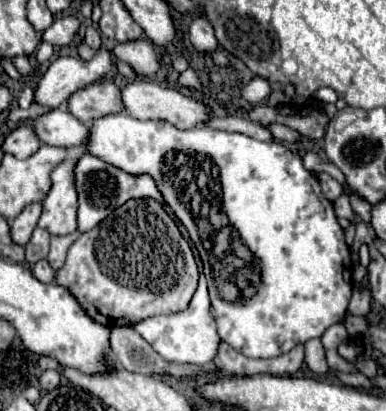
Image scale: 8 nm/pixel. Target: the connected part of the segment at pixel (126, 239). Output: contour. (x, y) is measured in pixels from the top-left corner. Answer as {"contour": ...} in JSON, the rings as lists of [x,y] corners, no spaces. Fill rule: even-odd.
{"contour":[[[130,199],[114,211],[100,227],[82,233],[72,247],[64,267],[56,273],[56,283],[66,287],[84,311],[98,323],[106,327],[132,325],[140,319],[184,311],[198,287],[198,267],[188,241],[178,231],[176,221],[166,213],[166,209],[156,199]]]}

